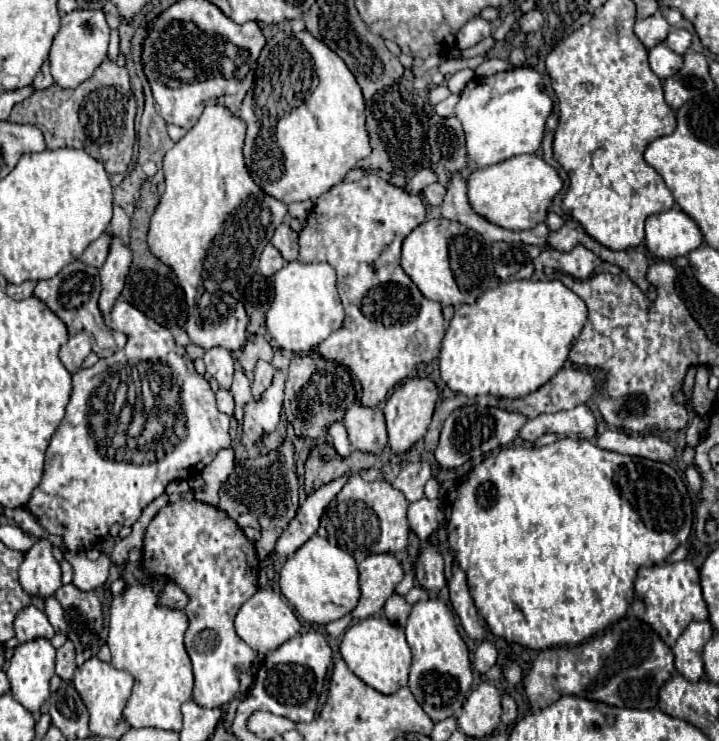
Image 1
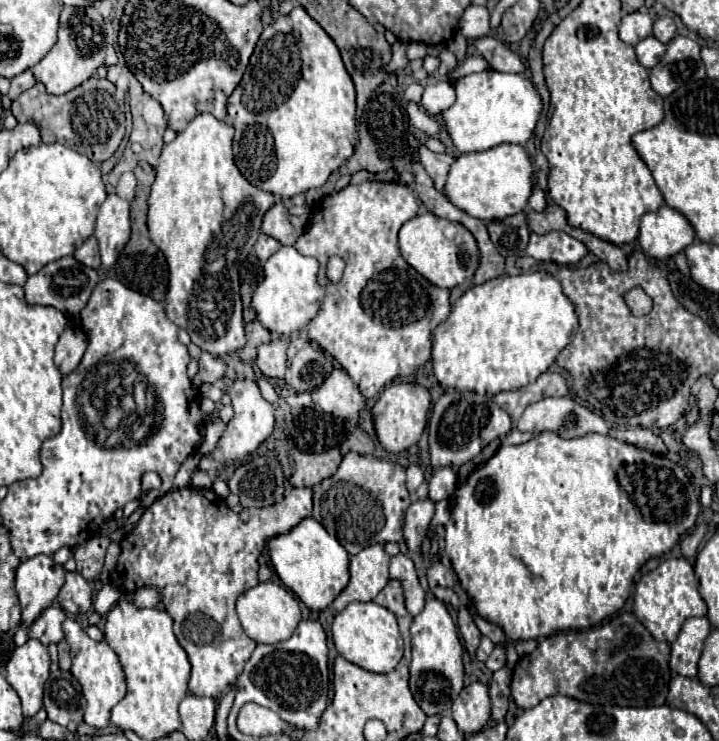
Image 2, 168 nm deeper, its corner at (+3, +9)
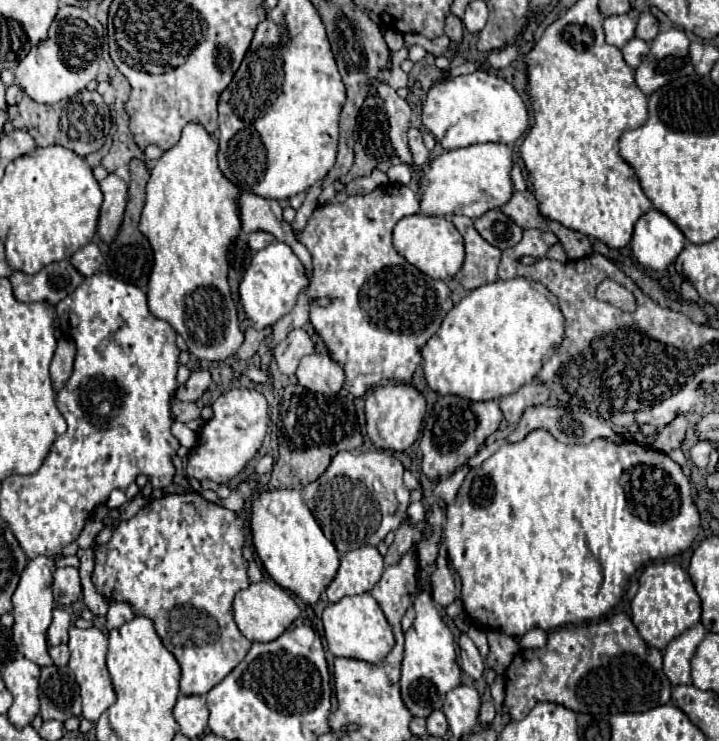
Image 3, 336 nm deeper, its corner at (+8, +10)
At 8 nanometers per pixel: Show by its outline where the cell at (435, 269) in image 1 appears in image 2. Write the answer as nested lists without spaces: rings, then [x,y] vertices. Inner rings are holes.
[[[421,213],[413,219],[409,219],[401,231],[399,231],[399,249],[403,259],[419,271],[429,283],[443,289],[469,289],[473,285],[473,275],[479,267],[479,247],[475,243],[475,237],[471,231],[467,231],[463,225],[439,219],[433,213]]]

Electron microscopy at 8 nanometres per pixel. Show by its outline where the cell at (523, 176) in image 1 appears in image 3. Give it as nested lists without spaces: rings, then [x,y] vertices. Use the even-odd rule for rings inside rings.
[[[472,144],[466,148],[458,150],[448,150],[442,152],[440,156],[432,158],[428,164],[428,170],[420,178],[420,214],[426,216],[468,216],[468,218],[478,218],[486,214],[488,210],[496,210],[502,204],[506,204],[512,198],[512,180],[510,180],[510,170],[512,170],[512,150],[504,144]]]

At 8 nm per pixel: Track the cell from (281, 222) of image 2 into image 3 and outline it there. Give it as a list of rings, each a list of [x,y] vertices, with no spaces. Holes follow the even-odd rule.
[[[240,192],[238,194],[238,214],[240,214],[240,222],[242,222],[244,232],[250,234],[250,232],[264,230],[264,232],[274,234],[276,240],[292,246],[296,250],[298,258],[302,260],[302,264],[308,270],[312,270],[312,260],[310,260],[308,250],[296,242],[292,226],[288,222],[284,222],[282,208],[276,200],[262,198],[252,192]]]

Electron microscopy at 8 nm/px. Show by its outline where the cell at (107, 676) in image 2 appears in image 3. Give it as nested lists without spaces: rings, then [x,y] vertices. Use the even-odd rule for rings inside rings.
[[[72,626],[68,646],[70,646],[70,662],[68,662],[68,666],[76,676],[76,682],[80,686],[80,696],[82,696],[82,716],[88,718],[90,722],[96,722],[100,718],[100,714],[106,712],[116,700],[112,682],[110,682],[110,676],[108,676],[108,670],[106,670],[108,636],[102,630],[94,628],[94,626],[88,628],[88,630]]]

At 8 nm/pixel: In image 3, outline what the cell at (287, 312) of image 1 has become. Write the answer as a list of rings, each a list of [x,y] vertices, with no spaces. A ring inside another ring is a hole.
[[[274,240],[270,246],[254,254],[250,266],[246,268],[240,280],[238,292],[240,292],[240,302],[244,306],[246,316],[252,320],[256,330],[262,330],[266,326],[276,324],[276,320],[288,314],[294,308],[298,294],[306,286],[308,286],[308,278],[304,274],[302,262],[296,258],[296,254],[288,244]]]

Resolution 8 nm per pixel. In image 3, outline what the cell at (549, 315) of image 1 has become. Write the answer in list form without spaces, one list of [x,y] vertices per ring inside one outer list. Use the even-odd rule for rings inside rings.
[[[528,278],[496,280],[472,290],[446,314],[440,330],[422,348],[424,376],[428,386],[440,396],[454,394],[472,402],[498,400],[500,396],[514,394],[514,390],[530,384],[556,346],[562,342],[562,336],[564,316],[558,308],[556,296],[546,286]]]

